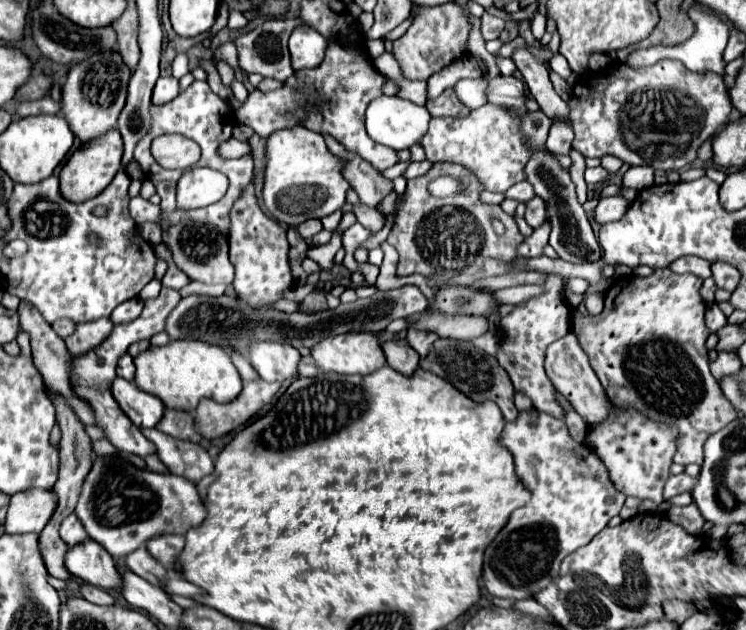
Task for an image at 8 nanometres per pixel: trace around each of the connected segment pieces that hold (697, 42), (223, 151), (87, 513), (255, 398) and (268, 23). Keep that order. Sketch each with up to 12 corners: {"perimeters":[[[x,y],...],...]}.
{"perimeters":[[[706,5],[688,9],[696,33],[674,47],[638,49],[626,65],[676,59],[696,73],[724,73],[730,27]],[[234,137],[220,143],[222,159],[238,159],[250,153],[246,141]],[[92,461],[74,513],[114,559],[206,517],[192,481]],[[246,381],[226,405],[202,399],[196,427],[206,439],[250,421],[280,383]],[[266,19],[236,37],[240,69],[284,83],[288,37],[306,23]]]}

